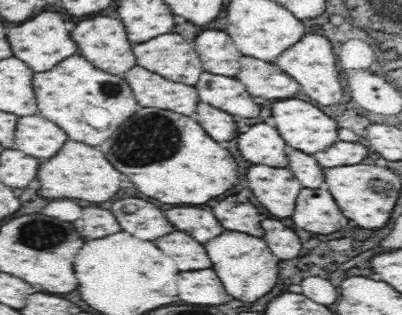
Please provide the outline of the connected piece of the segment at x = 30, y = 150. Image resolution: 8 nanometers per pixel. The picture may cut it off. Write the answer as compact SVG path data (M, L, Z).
M36 114L36 116L22 116L16 124L16 146L32 158L50 160L54 158L60 148L70 140L70 136L52 120Z

